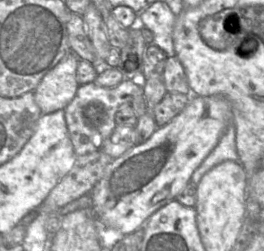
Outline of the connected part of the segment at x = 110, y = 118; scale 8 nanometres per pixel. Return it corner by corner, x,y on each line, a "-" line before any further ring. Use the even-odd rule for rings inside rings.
124,79
113,88
104,88
94,82
79,85
72,101
65,108
65,119
76,156
98,151
116,127
115,114
124,103
144,95
140,79

